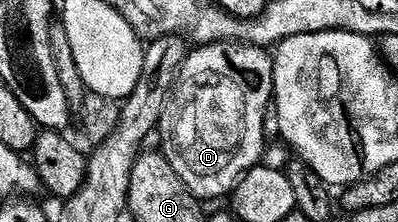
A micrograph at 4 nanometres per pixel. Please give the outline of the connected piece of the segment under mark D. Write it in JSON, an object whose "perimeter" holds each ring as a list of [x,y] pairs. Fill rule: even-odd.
{"perimeter":[[[209,43],[196,46],[188,54],[187,58],[183,60],[181,70],[178,72],[175,81],[175,91],[171,95],[171,100],[167,102],[167,107],[164,109],[163,115],[159,118],[157,135],[158,138],[163,138],[161,154],[169,161],[169,165],[177,173],[177,177],[181,177],[183,184],[195,194],[196,199],[208,201],[207,199],[219,199],[222,195],[230,196],[235,188],[239,186],[239,180],[247,172],[264,162],[263,146],[267,143],[267,135],[263,130],[267,127],[266,119],[267,115],[269,119],[269,108],[272,106],[274,93],[275,60],[264,48],[252,47],[245,43]]]}

